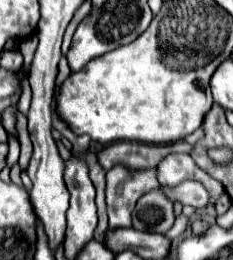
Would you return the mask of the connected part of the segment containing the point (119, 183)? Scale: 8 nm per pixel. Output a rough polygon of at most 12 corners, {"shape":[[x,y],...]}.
{"shape":[[156,170],[106,172],[110,230],[130,228],[136,200],[158,188]]}

